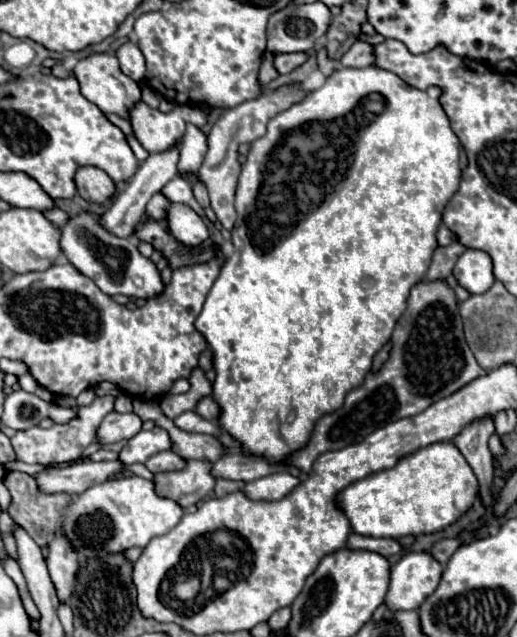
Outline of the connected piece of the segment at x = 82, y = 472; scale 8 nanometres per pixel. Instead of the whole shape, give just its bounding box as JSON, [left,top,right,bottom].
[35,462,121,494]

